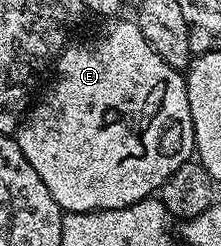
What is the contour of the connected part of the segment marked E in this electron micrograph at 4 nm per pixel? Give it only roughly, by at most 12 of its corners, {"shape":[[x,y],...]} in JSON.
{"shape":[[133,19],[71,42],[16,139],[63,213],[195,155],[185,75]]}

